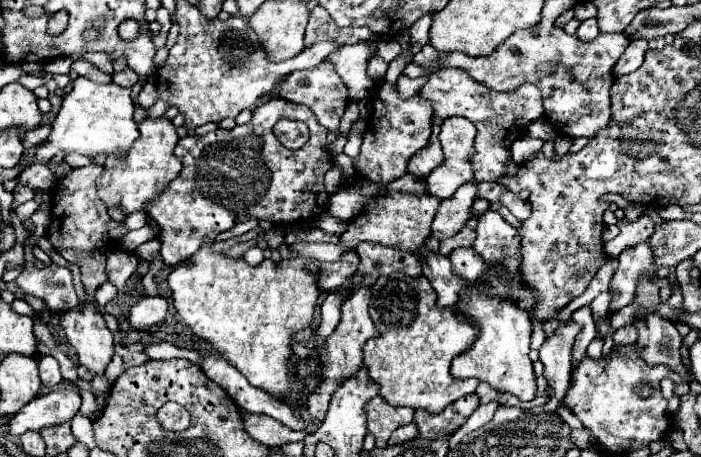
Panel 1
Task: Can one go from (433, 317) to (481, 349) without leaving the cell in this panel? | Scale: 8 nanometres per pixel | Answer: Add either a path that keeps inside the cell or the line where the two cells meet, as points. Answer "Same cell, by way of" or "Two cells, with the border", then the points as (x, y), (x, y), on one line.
Two cells, with the border (473, 325), (477, 327), (476, 339), (469, 350), (458, 354), (452, 360), (450, 372), (457, 379), (475, 378), (479, 381)

